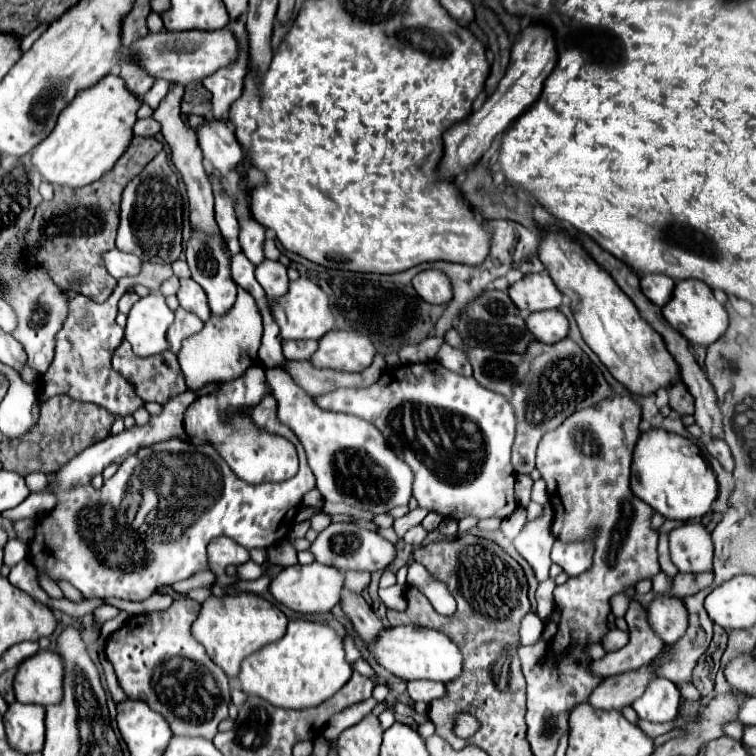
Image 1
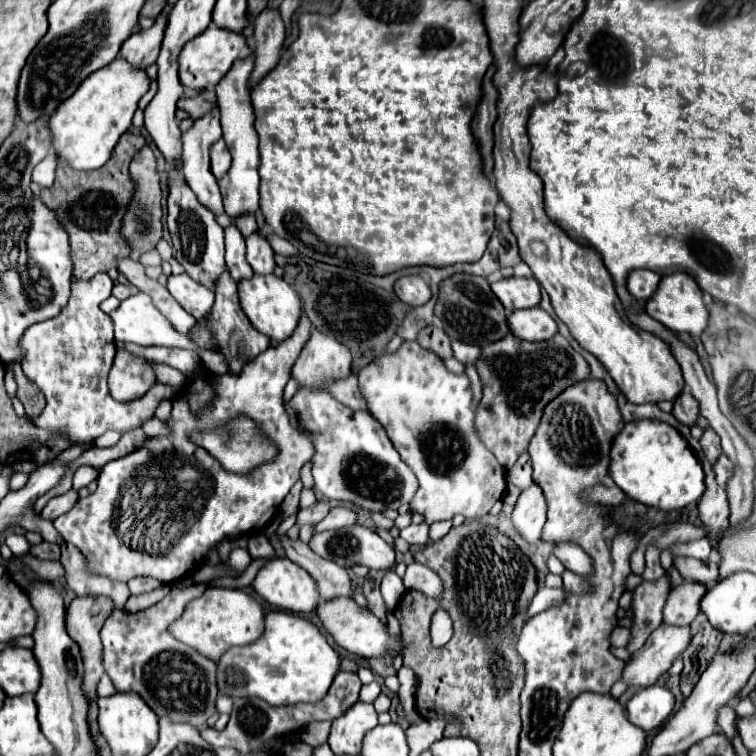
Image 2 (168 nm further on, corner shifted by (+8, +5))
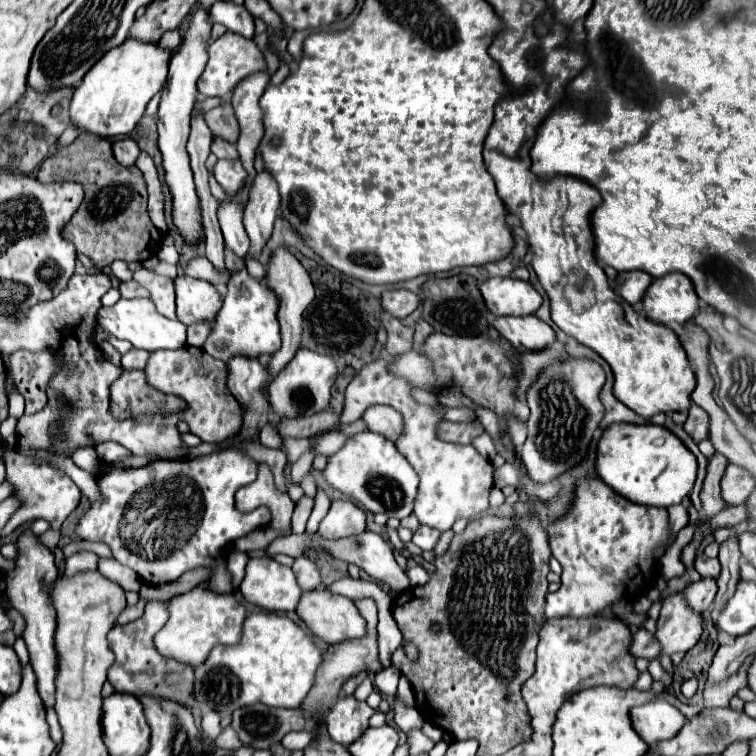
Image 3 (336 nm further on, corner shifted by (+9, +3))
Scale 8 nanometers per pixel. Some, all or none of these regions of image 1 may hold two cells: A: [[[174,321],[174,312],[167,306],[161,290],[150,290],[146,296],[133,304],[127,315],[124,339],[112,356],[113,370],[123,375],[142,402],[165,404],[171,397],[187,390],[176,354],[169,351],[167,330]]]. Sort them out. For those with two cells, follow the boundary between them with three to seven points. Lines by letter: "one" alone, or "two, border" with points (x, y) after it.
A: two, border (124, 338), (128, 340), (131, 349), (137, 355), (144, 356), (167, 350)

